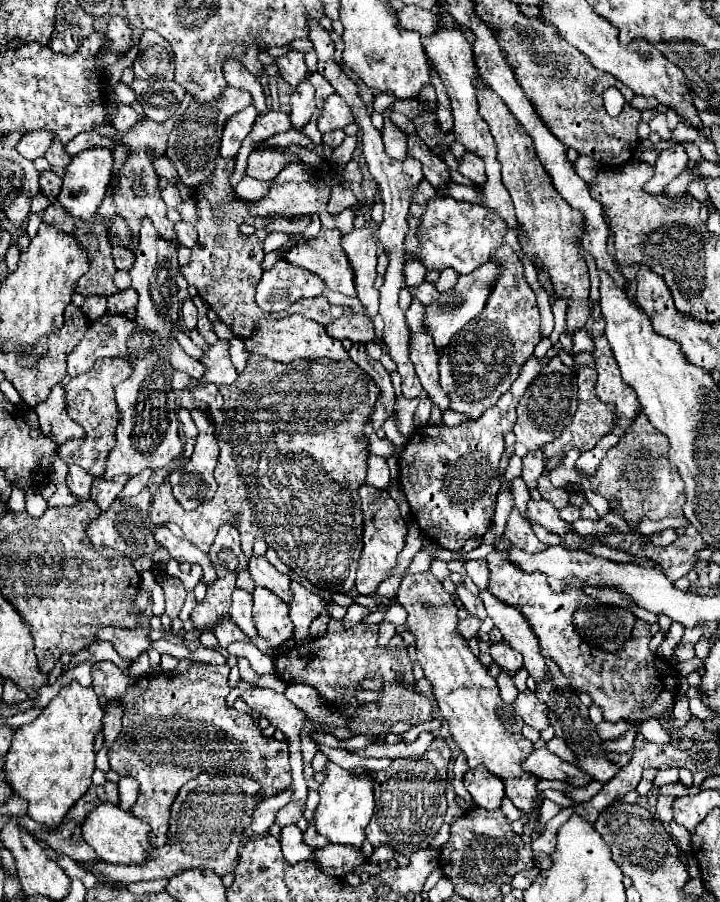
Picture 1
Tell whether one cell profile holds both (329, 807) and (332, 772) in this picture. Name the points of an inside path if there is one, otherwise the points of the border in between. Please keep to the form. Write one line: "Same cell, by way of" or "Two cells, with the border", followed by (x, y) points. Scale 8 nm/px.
Same cell, by way of (330, 790)

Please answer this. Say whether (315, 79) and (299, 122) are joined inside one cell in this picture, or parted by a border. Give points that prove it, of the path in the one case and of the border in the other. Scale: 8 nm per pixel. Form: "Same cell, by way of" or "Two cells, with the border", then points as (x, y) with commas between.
Two cells, with the border (308, 79), (315, 90), (315, 101), (317, 104), (317, 108)

